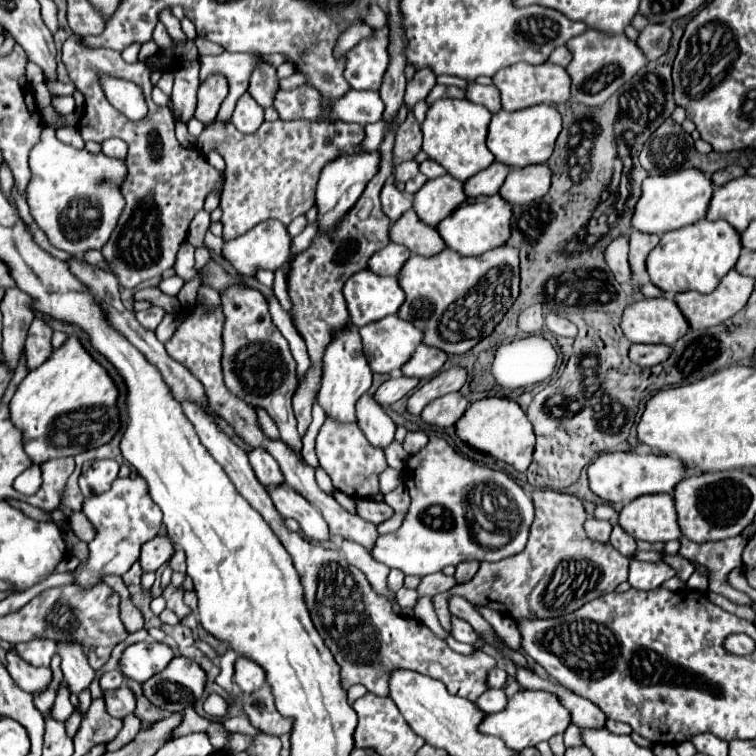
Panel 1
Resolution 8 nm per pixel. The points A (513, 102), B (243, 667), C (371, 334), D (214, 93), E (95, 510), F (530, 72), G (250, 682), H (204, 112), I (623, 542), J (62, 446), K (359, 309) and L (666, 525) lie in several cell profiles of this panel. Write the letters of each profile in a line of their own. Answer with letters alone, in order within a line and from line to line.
A F
B G
C
D H
E
I
J
K
L

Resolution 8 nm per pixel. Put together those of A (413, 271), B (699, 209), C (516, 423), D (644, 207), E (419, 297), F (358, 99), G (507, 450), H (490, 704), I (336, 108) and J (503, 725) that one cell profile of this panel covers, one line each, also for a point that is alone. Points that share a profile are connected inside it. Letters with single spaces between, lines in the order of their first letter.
A E
B D
C G
F I
H
J

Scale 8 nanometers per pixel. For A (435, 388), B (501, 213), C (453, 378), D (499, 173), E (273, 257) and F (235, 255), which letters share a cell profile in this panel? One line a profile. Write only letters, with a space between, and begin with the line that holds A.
A C
B
D
E F

